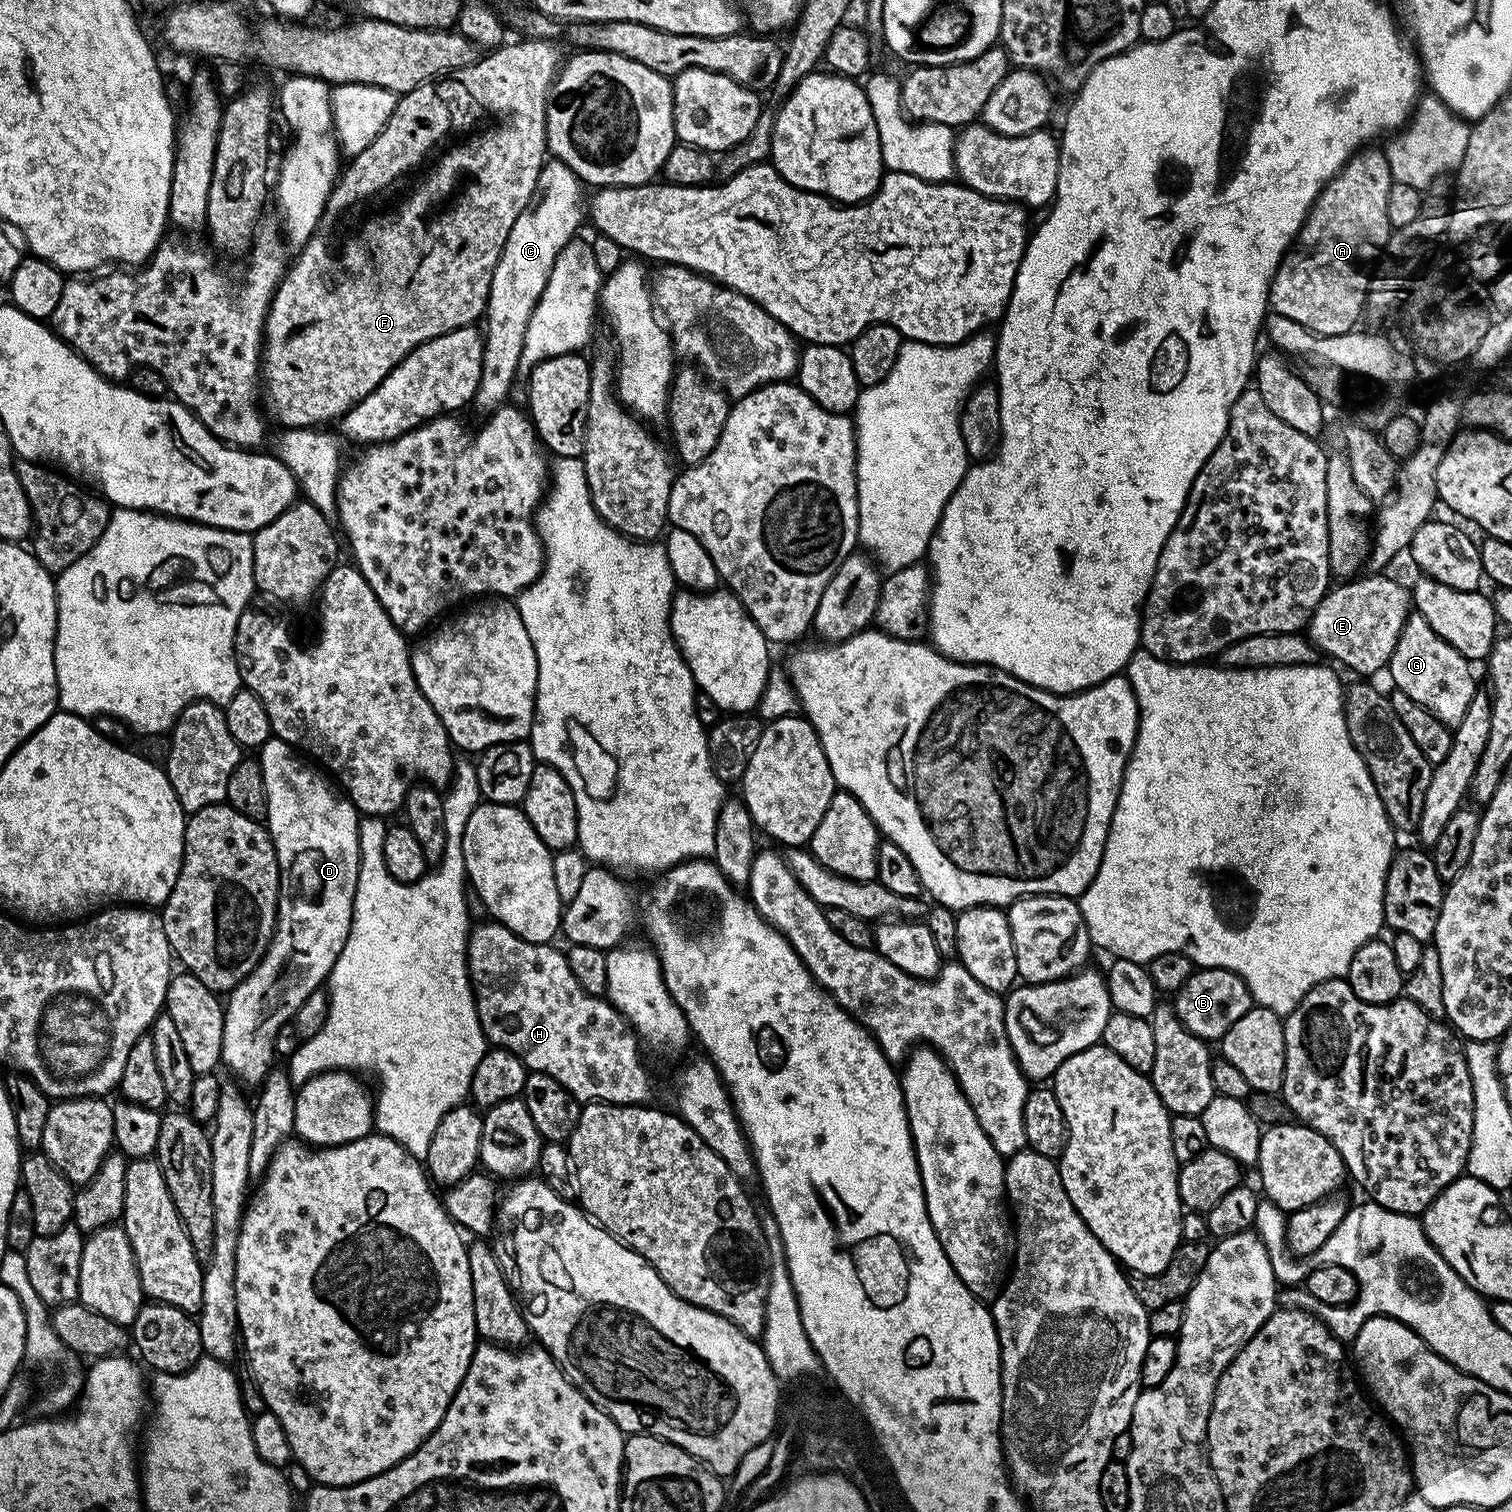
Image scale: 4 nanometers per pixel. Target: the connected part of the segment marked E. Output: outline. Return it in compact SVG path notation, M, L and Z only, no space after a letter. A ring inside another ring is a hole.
M1388 574L1368 575L1372 576L1361 575L1359 578L1337 583L1340 585L1337 588L1335 585L1324 595L1322 602L1318 602L1318 606L1312 611L1312 616L1306 625L1308 639L1323 655L1325 652L1330 659L1337 660L1337 662L1332 662L1337 665L1345 664L1352 672L1361 672L1359 675L1364 678L1372 678L1375 672L1383 673L1387 669L1390 658L1398 646L1398 638L1414 608L1409 589L1405 585L1403 588L1398 581L1384 576Z

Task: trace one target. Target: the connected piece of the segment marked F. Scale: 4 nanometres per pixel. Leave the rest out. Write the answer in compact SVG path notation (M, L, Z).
M522 38L516 45L503 43L500 47L491 49L487 54L481 55L473 64L467 64L435 80L427 80L424 84L419 84L417 88L403 93L397 99L394 110L390 114L386 126L378 134L378 138L374 138L374 142L370 142L370 146L366 146L366 150L362 150L357 156L353 156L347 161L346 167L339 173L332 193L328 196L324 213L315 234L304 243L303 248L299 249L299 252L296 254L296 261L293 264L291 261L290 267L285 271L280 283L276 285L276 293L272 296L272 301L268 307L268 317L264 323L264 343L262 345L262 376L263 379L268 379L268 389L265 392L263 389L262 404L266 409L267 415L271 419L273 416L280 423L280 426L284 428L314 428L327 425L324 424L327 420L332 420L332 422L339 421L341 416L344 416L358 402L362 402L362 398L366 398L366 394L370 394L370 390L374 390L378 386L378 382L382 382L382 378L386 378L386 374L390 374L390 370L394 366L401 364L418 346L430 342L430 338L438 338L447 332L475 325L477 323L476 319L479 316L481 319L485 315L492 271L502 254L502 250L506 246L506 238L510 238L510 230L514 226L514 221L517 220L518 214L522 214L522 210L526 210L526 206L532 201L532 195L538 182L538 174L544 169L546 157L549 155L548 97L552 91L552 81L556 79L562 67L562 55L560 56L559 50L555 48L556 46L550 40L533 40L531 38Z

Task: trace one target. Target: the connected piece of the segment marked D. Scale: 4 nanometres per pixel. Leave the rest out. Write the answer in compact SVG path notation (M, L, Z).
M273 738L266 741L258 749L258 759L266 778L266 827L272 836L280 867L280 897L276 911L276 933L272 936L266 954L241 984L227 993L224 1004L220 1059L223 1067L228 1067L237 1076L233 1077L244 1086L259 1086L266 1074L272 1071L278 1030L282 1030L282 1026L295 1016L298 1006L302 1006L302 1002L306 1002L306 998L310 998L310 994L317 992L327 981L334 962L338 962L338 954L342 954L342 946L346 946L346 938L350 934L360 869L362 816L343 791L338 790L337 785L323 771L313 767L297 749L284 740Z

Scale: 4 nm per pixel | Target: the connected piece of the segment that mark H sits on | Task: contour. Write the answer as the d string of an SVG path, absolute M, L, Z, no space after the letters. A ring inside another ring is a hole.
M488 922L468 934L468 977L476 994L476 1009L484 1038L489 1045L514 1053L529 1072L550 1074L562 1082L581 1102L647 1105L652 1096L652 1080L640 1057L641 1045L624 1015L604 996L591 996L570 974L567 955L551 943L531 944L516 936L505 924Z

